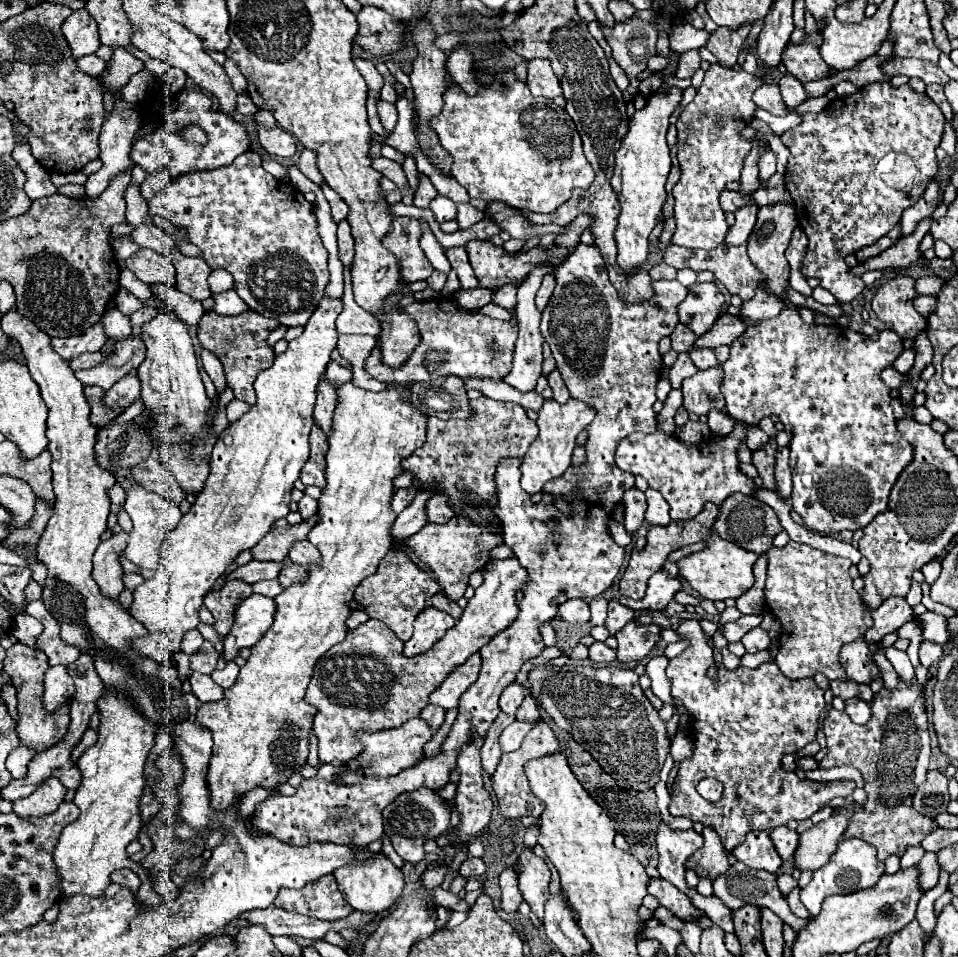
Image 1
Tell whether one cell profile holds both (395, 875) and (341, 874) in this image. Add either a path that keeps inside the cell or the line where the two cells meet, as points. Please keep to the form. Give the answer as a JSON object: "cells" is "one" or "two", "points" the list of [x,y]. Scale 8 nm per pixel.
{"cells":"one","points":[[385,882],[367,870]]}

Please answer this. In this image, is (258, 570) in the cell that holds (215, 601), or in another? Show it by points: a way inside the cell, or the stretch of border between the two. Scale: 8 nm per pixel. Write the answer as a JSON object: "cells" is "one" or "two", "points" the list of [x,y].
{"cells":"two","points":[[226,582],[231,582],[232,580],[241,580],[246,584],[252,585]]}

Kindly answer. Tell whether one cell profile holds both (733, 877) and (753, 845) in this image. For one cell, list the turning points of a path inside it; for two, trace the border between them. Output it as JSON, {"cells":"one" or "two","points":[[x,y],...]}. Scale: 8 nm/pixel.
{"cells":"two","points":[[737,861],[744,863],[746,866],[749,866],[750,868],[762,869],[771,872],[772,874],[776,874]]}

